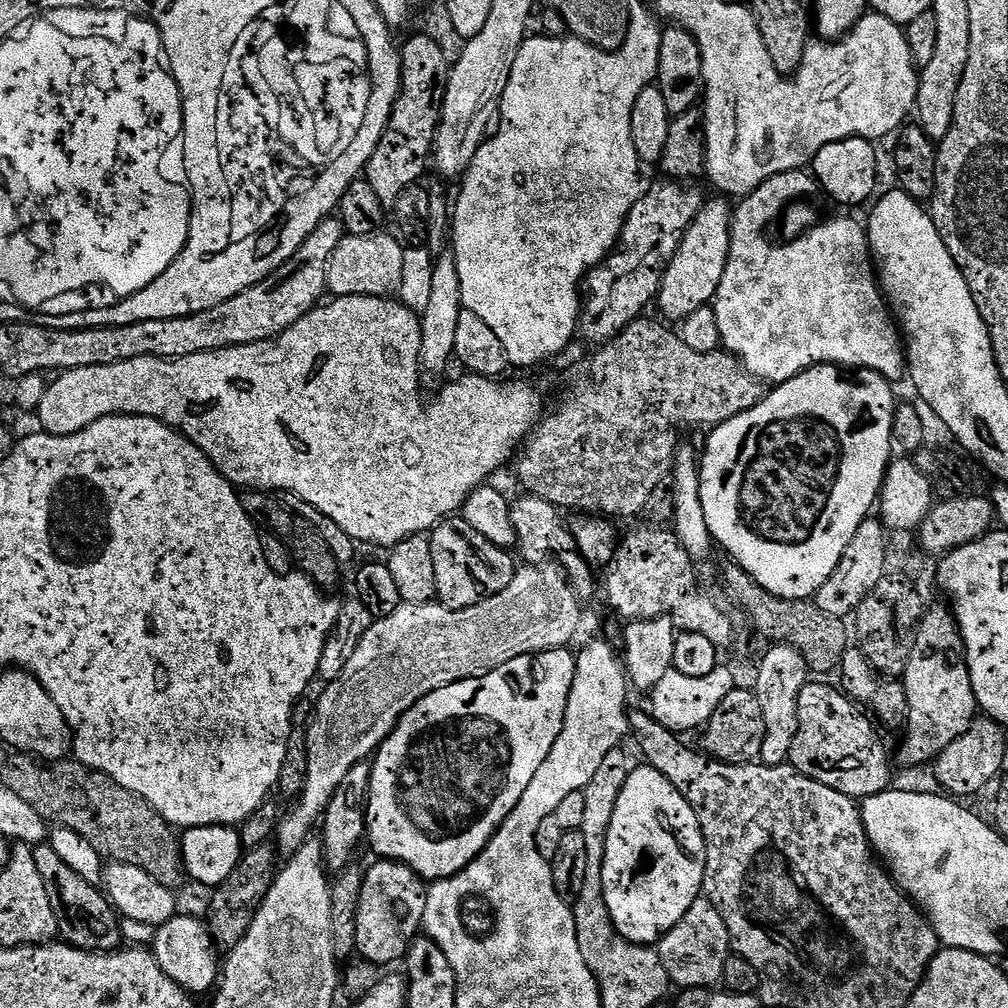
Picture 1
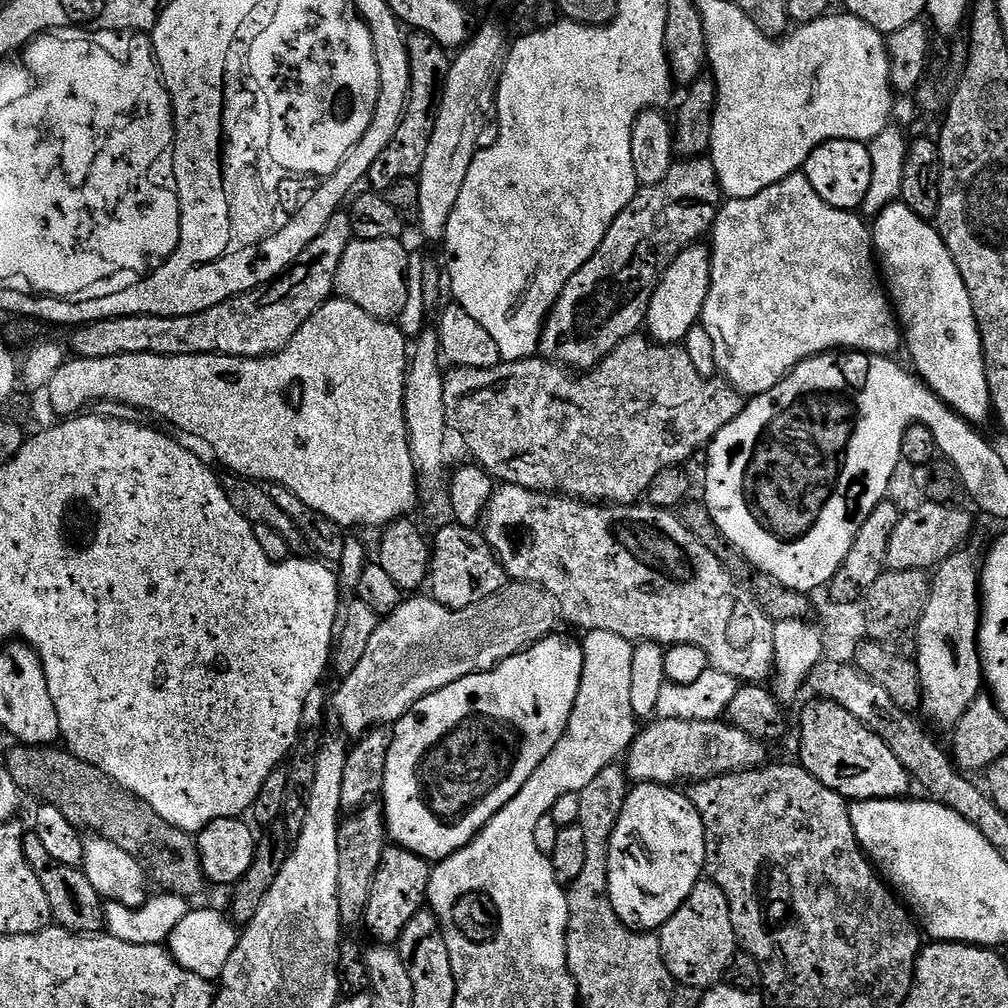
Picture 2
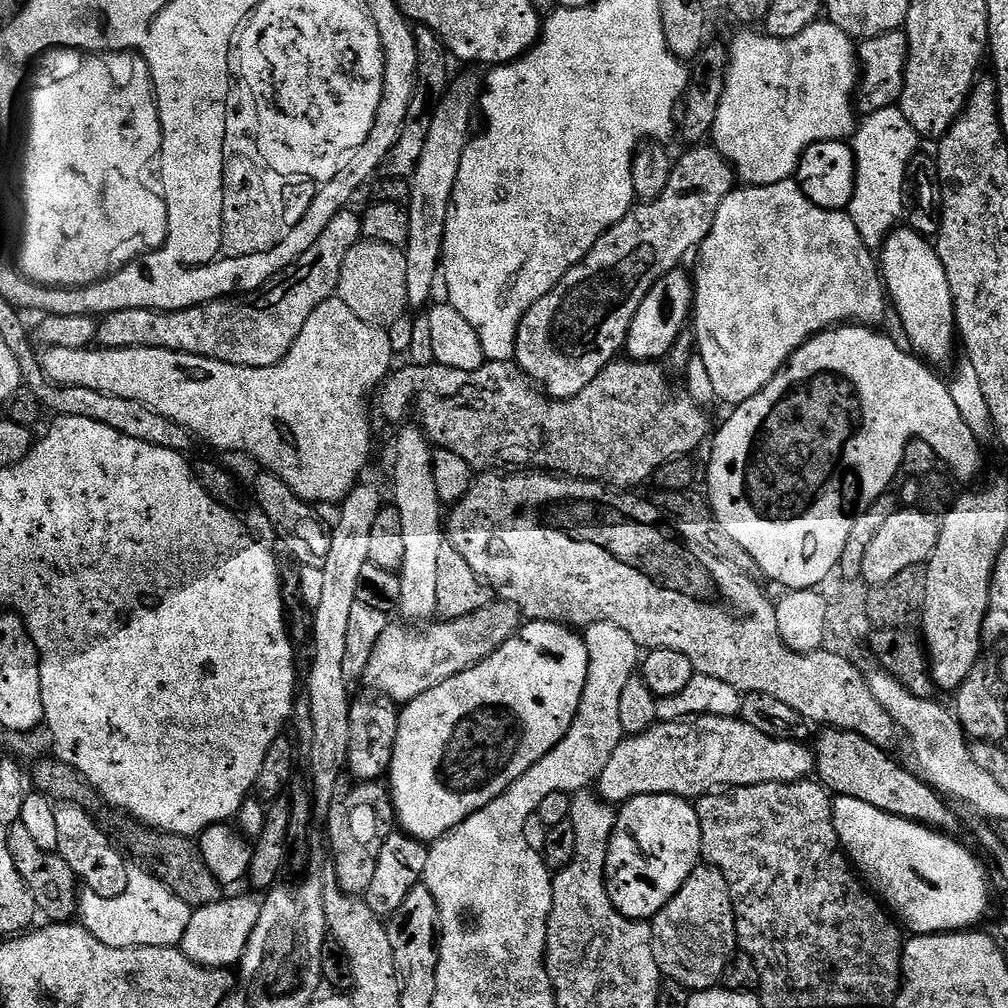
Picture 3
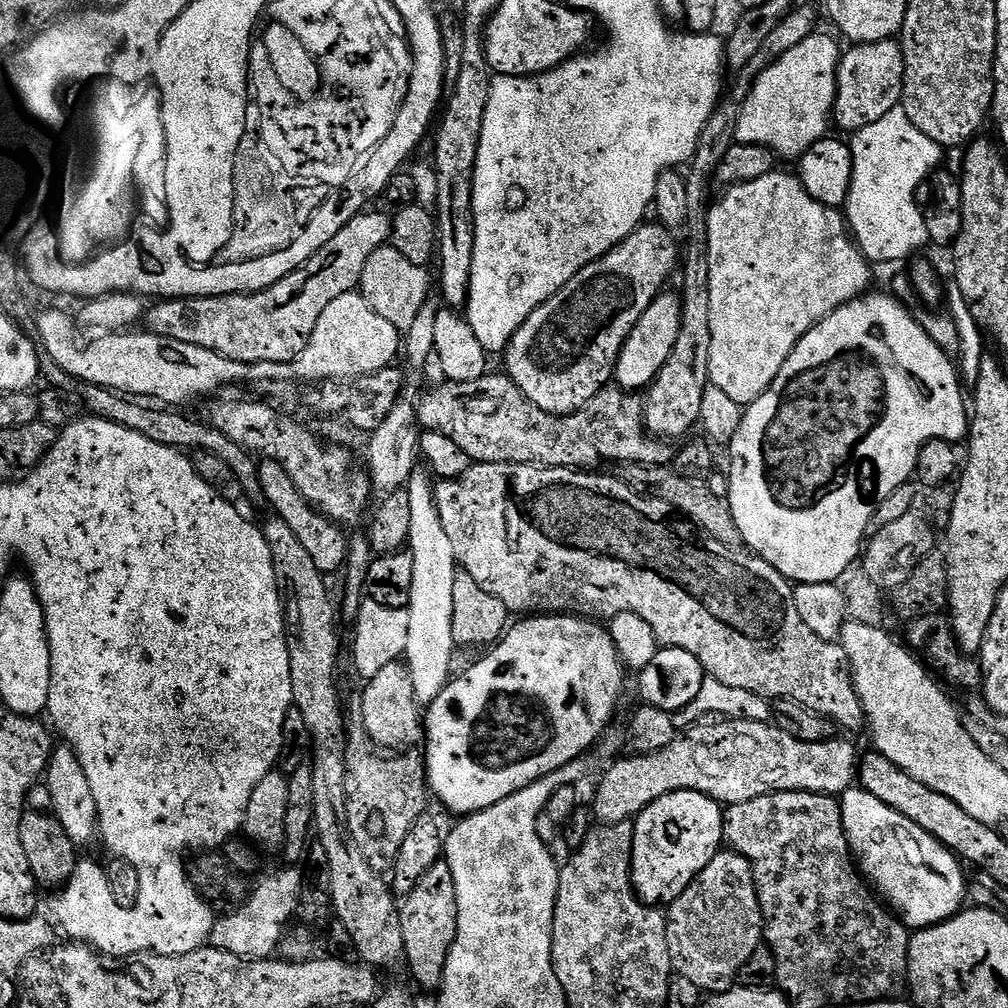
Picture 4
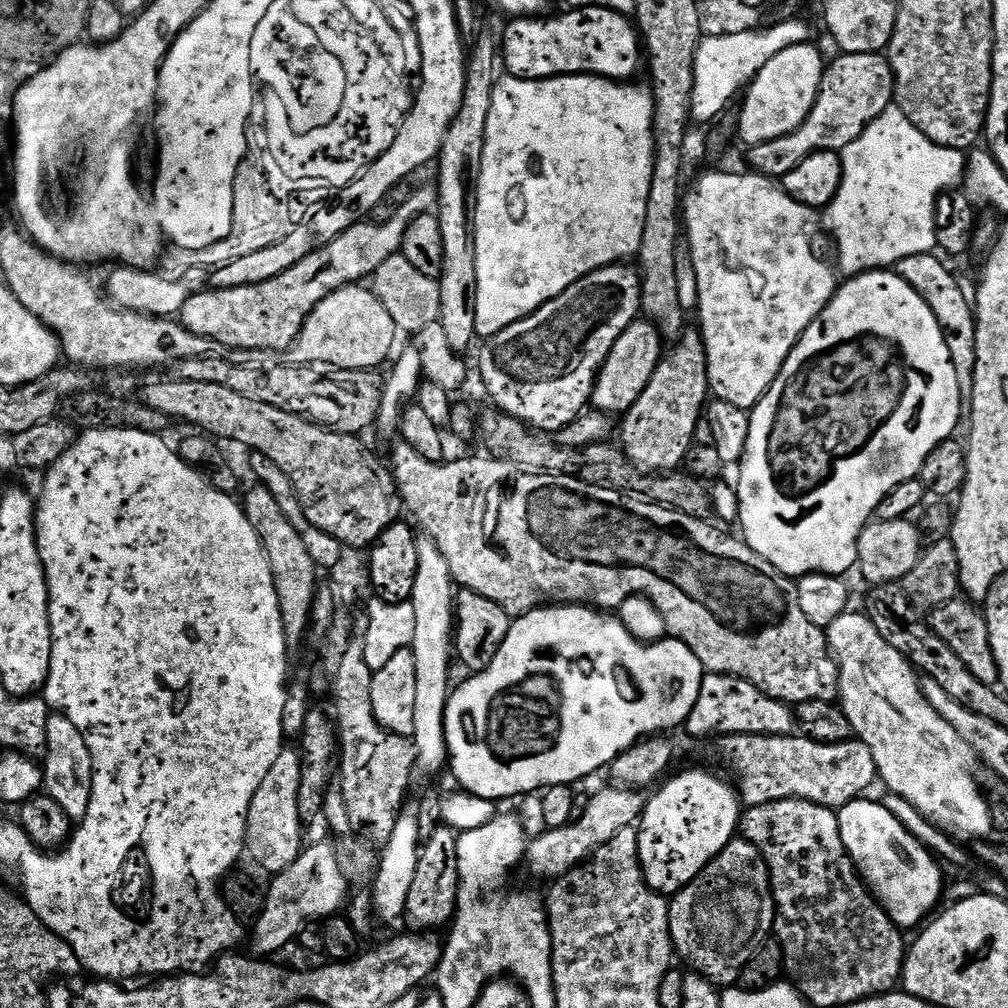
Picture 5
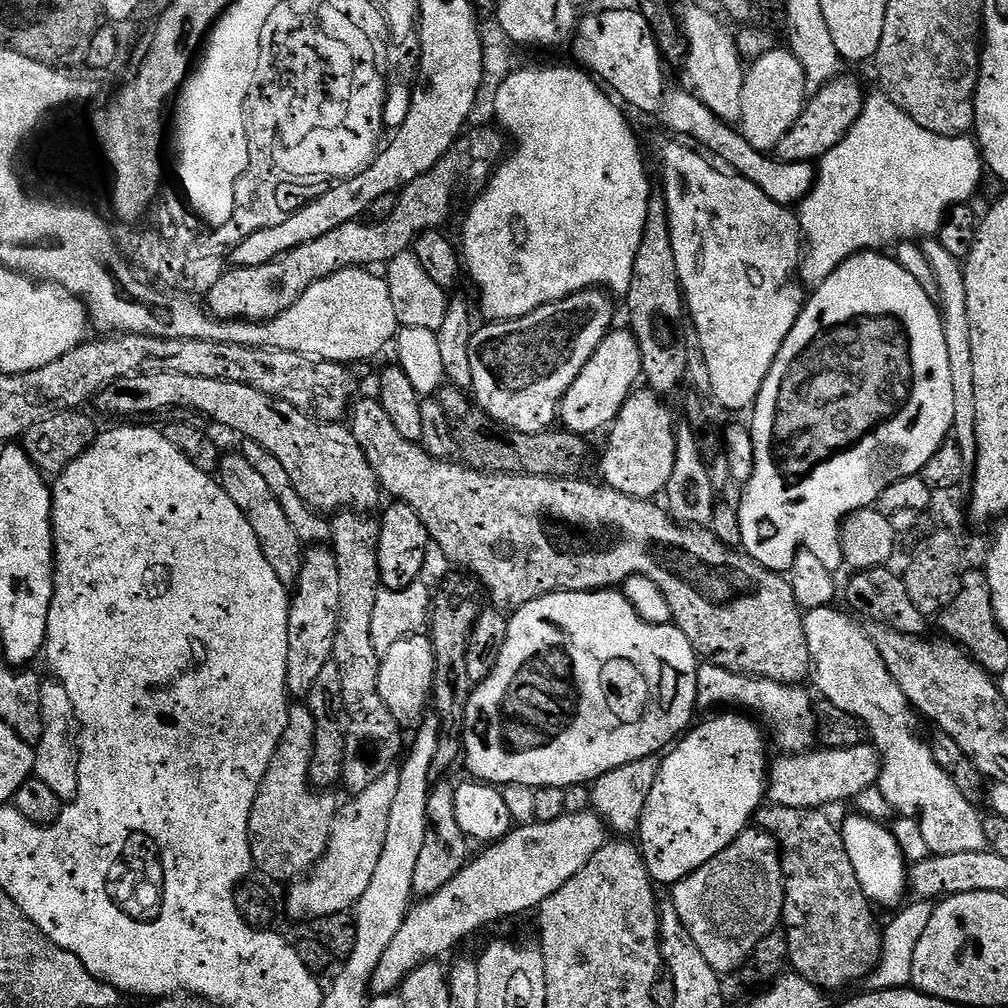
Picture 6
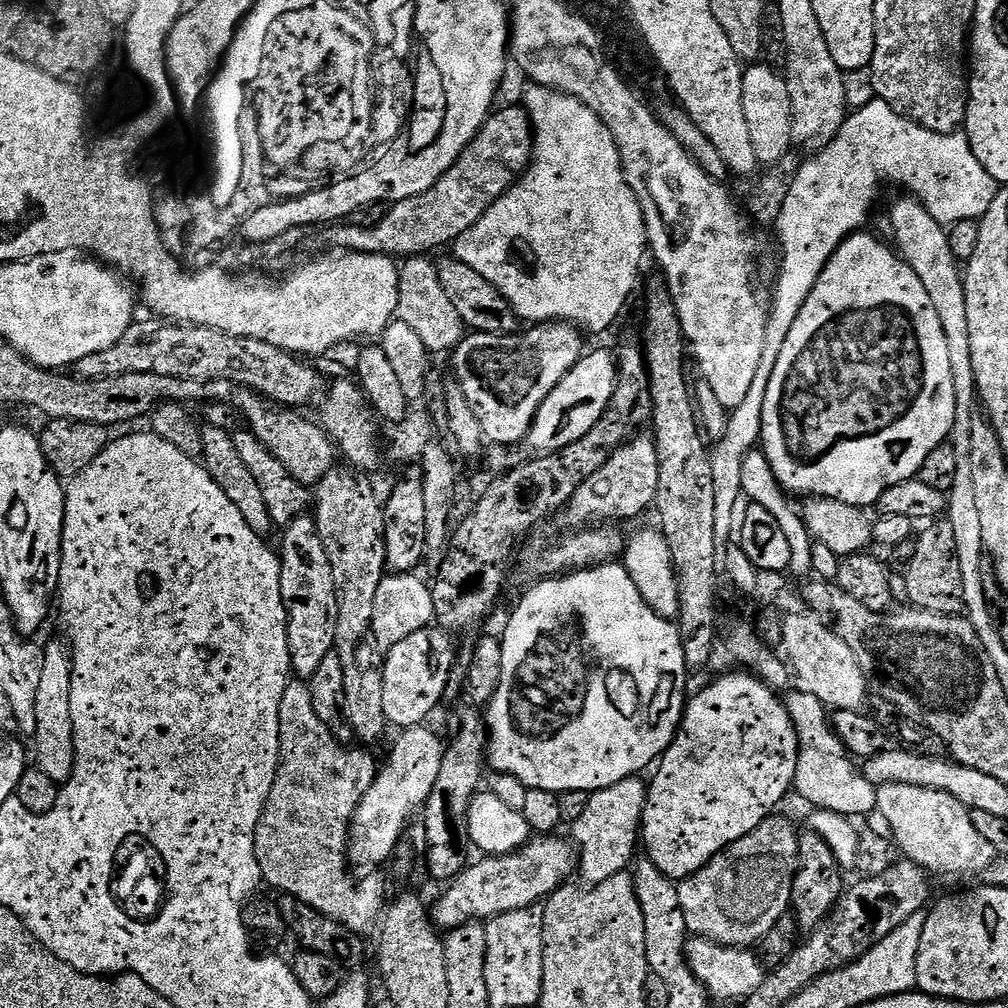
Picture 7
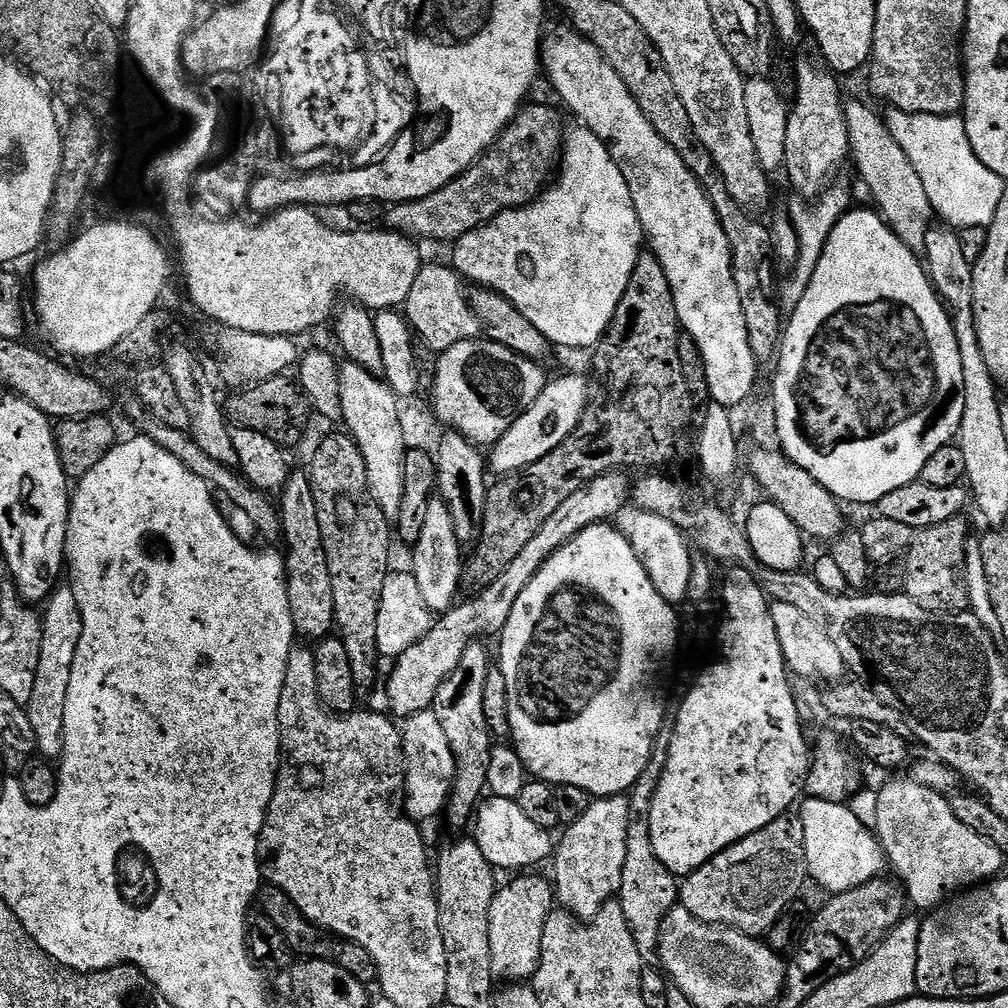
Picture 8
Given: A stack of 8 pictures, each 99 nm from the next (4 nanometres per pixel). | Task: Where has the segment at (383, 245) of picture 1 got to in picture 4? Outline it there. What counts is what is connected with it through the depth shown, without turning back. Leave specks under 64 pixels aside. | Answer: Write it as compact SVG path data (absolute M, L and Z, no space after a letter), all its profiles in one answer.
M376 246L367 253L358 277L358 291L374 310L382 314L390 326L407 330L426 300L429 299L428 276L423 267L415 265L391 246Z

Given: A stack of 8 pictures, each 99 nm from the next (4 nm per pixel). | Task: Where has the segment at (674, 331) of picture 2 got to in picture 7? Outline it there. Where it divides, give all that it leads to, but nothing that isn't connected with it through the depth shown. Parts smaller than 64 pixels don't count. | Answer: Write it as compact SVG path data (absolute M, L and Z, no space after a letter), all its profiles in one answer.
M592 352L580 357L580 361L570 369L566 378L550 390L546 402L536 411L534 422L526 437L526 444L533 448L533 453L547 454L557 452L590 434L608 409L610 398L616 389L617 361L608 352Z

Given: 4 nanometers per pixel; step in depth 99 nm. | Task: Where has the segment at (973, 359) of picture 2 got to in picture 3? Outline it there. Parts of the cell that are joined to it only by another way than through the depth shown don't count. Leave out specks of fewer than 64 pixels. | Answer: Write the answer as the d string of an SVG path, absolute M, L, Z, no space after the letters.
M897 227L883 241L882 275L894 312L896 308L904 323L904 332L913 344L911 347L925 361L936 365L950 359L952 347L958 344L956 296L952 292L943 255L937 249L936 252L932 249L926 237L919 236L912 228L904 227Z

